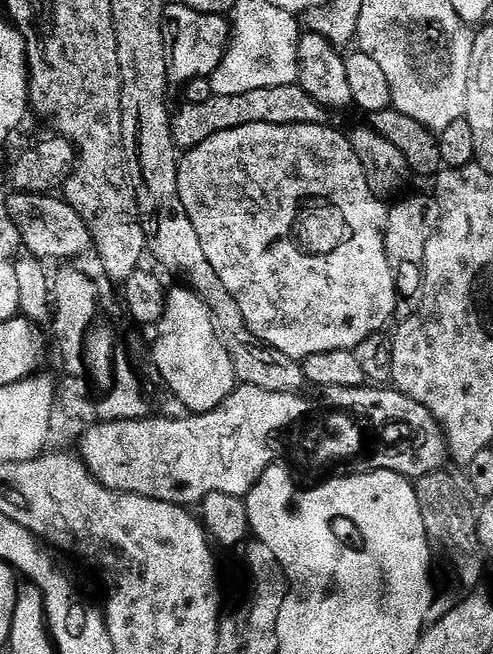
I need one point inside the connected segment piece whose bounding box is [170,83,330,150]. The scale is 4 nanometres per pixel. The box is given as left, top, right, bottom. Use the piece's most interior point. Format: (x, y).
(275, 105)

